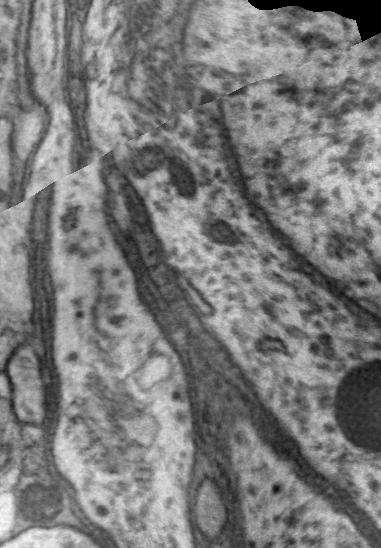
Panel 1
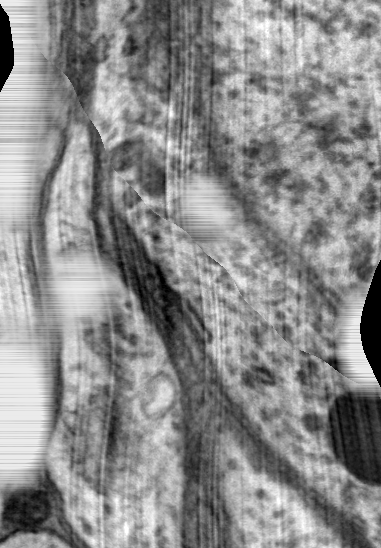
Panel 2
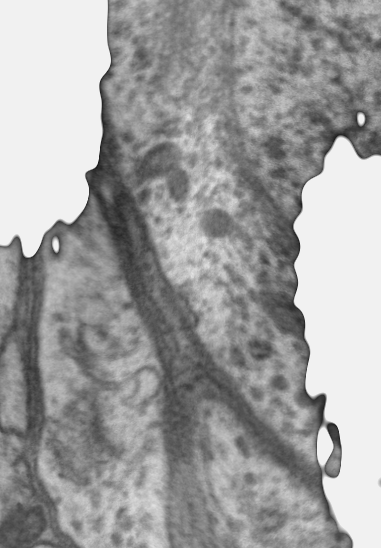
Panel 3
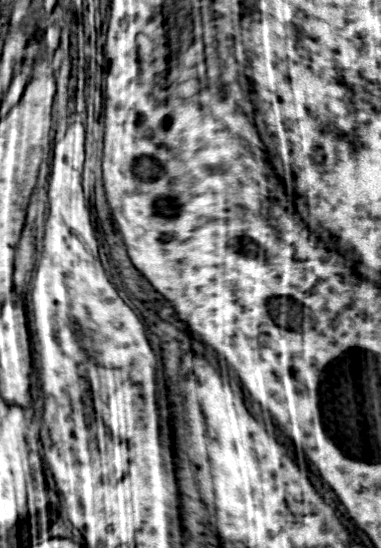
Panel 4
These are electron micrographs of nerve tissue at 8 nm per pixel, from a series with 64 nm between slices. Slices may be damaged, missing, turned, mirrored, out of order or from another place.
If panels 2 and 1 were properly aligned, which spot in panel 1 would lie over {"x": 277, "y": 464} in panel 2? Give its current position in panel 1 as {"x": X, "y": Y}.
{"x": 281, "y": 434}

